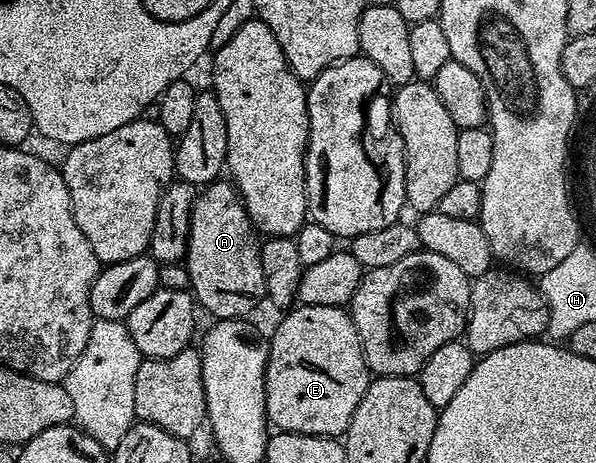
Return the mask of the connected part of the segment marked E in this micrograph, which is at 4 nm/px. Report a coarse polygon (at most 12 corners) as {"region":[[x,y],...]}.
{"region":[[296,305],[268,343],[268,422],[343,436],[370,382],[344,307]]}

